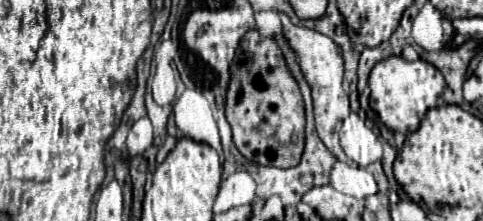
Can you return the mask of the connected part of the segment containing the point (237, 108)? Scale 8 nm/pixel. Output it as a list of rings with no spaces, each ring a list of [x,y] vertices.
[[[248,30],[244,34],[232,60],[230,84],[226,92],[226,120],[232,126],[236,148],[248,162],[276,168],[292,168],[300,162],[304,150],[304,100],[292,72],[284,62],[280,46],[274,38],[262,36],[258,30]]]

